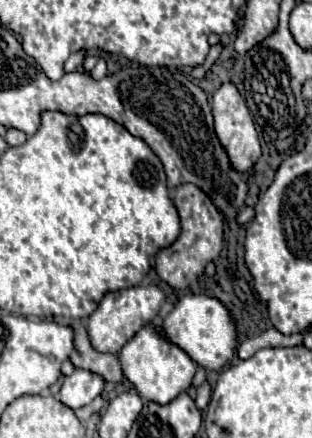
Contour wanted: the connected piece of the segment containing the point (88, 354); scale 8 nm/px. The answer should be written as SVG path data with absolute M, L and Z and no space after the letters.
M72 323L72 327L74 327L74 339L76 339L76 351L72 353L74 367L92 371L92 373L96 373L96 375L100 375L100 377L104 377L106 381L112 381L112 383L124 381L118 357L96 351L90 345L86 327L82 323Z

